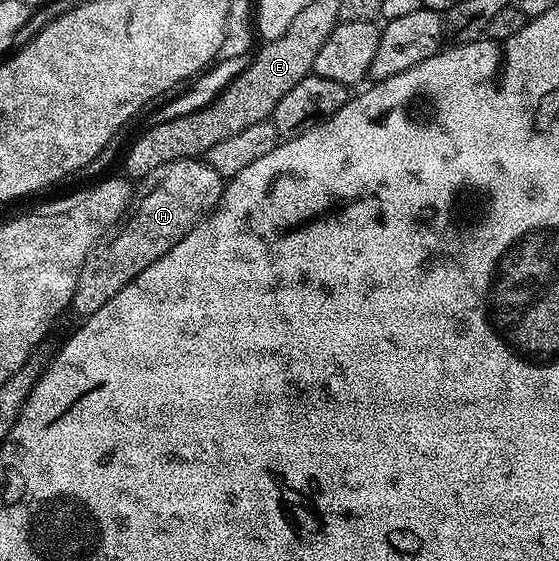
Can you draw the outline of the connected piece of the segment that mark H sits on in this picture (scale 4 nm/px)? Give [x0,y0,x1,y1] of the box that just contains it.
[69,157,223,317]

